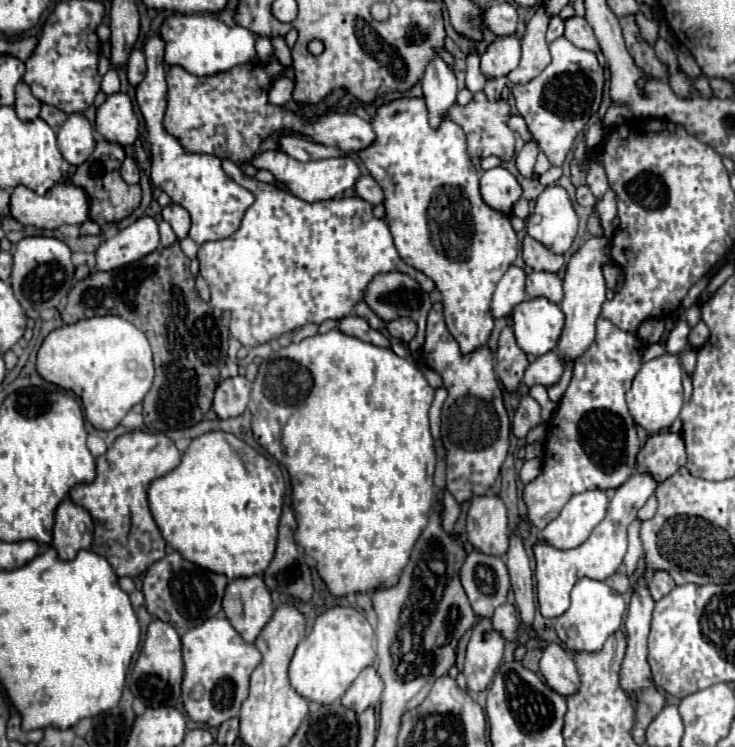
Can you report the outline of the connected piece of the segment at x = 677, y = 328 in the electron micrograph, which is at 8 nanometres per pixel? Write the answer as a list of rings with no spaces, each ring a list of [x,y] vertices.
[[[684,319],[676,321],[674,327],[672,327],[672,331],[668,333],[668,341],[666,341],[668,353],[682,353],[688,347],[688,341],[686,341],[688,333],[690,333],[688,323]]]

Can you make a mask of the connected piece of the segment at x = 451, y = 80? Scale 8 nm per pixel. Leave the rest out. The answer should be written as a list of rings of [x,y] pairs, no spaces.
[[[436,57],[426,67],[422,89],[426,107],[430,111],[430,125],[438,129],[442,119],[448,115],[448,109],[456,103],[456,75],[440,57]]]

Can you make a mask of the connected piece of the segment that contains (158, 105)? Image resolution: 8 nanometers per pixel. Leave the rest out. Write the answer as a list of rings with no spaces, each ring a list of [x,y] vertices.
[[[152,35],[144,47],[148,71],[144,81],[136,87],[136,101],[140,107],[140,113],[146,121],[148,141],[152,149],[152,169],[150,179],[156,187],[166,191],[172,199],[172,203],[182,205],[190,217],[192,227],[188,237],[202,245],[206,241],[218,241],[230,237],[234,231],[238,231],[242,223],[242,215],[248,211],[248,207],[254,203],[254,195],[246,191],[244,187],[236,185],[220,167],[220,159],[214,155],[192,155],[184,153],[182,145],[164,131],[162,127],[162,115],[166,109],[166,81],[164,81],[164,39],[160,35]]]

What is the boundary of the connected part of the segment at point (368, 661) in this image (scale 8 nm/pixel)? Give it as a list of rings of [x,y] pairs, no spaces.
[[[332,607],[314,621],[310,635],[300,641],[290,661],[290,685],[308,701],[330,705],[346,693],[360,671],[372,665],[374,659],[374,629],[368,619],[354,607]]]

